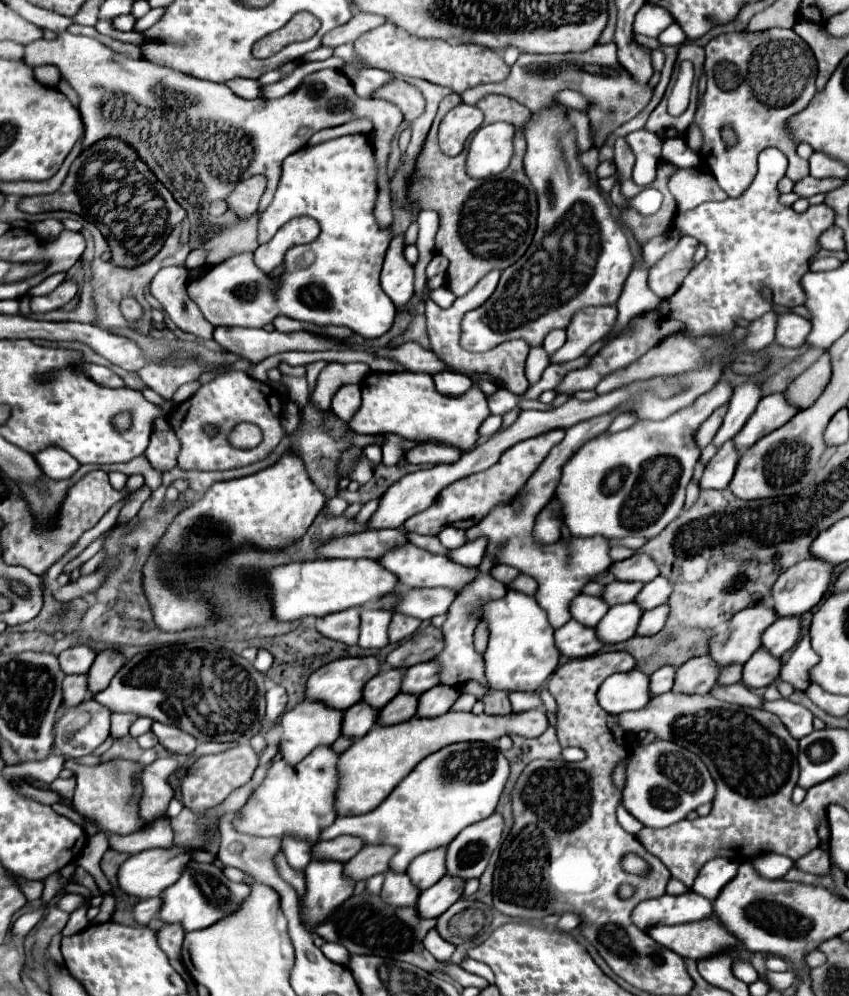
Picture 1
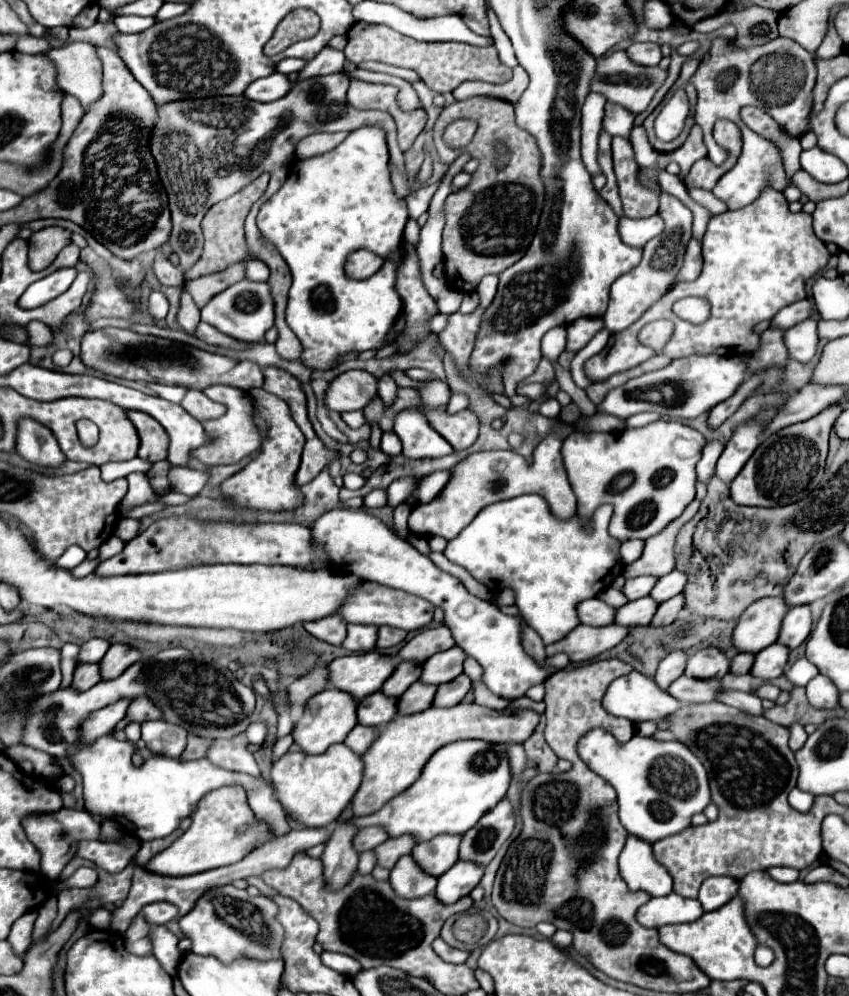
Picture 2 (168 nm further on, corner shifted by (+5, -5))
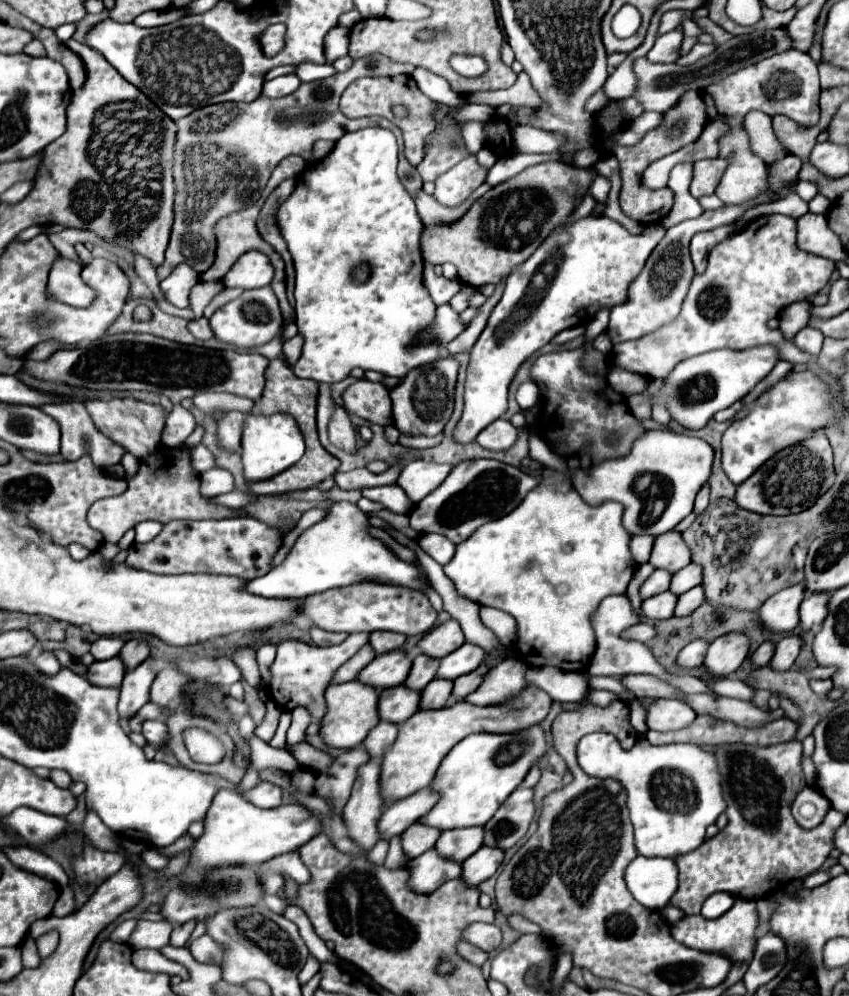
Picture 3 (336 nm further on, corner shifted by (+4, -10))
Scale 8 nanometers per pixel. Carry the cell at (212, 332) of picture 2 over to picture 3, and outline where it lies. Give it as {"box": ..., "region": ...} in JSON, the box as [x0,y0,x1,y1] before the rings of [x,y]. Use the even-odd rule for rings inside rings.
{"box":[189,318,213,340],"region":[[[199,318],[199,320],[191,320],[189,322],[189,330],[195,338],[199,340],[209,340],[213,338],[213,330],[209,328],[209,320],[207,318]]]}

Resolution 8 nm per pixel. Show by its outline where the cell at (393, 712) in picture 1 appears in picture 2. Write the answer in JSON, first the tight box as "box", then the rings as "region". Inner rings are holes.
{"box":[398,681,438,715],"region":[[[418,681],[412,683],[408,691],[398,699],[398,711],[402,715],[410,715],[410,713],[418,713],[432,707],[436,689],[438,687],[430,687],[428,683],[418,683]]]}

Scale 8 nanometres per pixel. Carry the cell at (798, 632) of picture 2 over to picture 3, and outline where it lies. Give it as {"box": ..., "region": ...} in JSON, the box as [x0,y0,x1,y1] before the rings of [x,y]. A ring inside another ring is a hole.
{"box":[799,592,829,632],"region":[[[821,592],[819,596],[805,596],[799,606],[799,628],[809,632],[815,624],[821,624],[827,616],[827,600],[829,594]]]}

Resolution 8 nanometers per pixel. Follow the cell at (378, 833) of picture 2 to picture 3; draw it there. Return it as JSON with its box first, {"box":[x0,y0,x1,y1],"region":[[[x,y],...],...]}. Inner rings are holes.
{"box":[379,788,439,842],"region":[[[425,788],[405,800],[387,806],[379,818],[379,838],[389,842],[393,836],[403,834],[413,822],[417,822],[417,818],[427,814],[437,800],[439,796]]]}

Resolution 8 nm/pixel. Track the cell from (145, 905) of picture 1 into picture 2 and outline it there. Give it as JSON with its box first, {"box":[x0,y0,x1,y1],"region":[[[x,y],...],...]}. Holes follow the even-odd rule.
{"box":[142,901,178,925],"region":[[[160,901],[160,903],[150,903],[142,909],[144,913],[144,919],[150,923],[150,925],[164,925],[172,919],[176,919],[178,915],[178,909],[172,905],[172,903],[166,903],[166,901]]]}

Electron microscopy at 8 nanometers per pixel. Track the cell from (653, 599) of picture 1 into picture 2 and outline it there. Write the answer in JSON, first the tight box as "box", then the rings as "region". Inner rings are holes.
{"box":[650,569,688,603],"region":[[[674,569],[672,573],[668,573],[668,575],[664,575],[664,577],[658,579],[658,583],[656,583],[656,587],[652,589],[650,595],[652,595],[652,599],[656,599],[658,603],[664,603],[666,599],[670,599],[670,597],[682,593],[686,583],[688,583],[688,575]]]}

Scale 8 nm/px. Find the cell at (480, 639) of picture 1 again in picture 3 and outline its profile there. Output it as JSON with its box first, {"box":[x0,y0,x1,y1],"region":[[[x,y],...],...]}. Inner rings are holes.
{"box":[465,658,527,706],"region":[[[507,658],[497,668],[491,668],[483,684],[465,698],[467,702],[473,702],[477,706],[495,706],[505,704],[507,700],[515,698],[519,690],[525,686],[525,670],[527,666],[517,658]]]}

